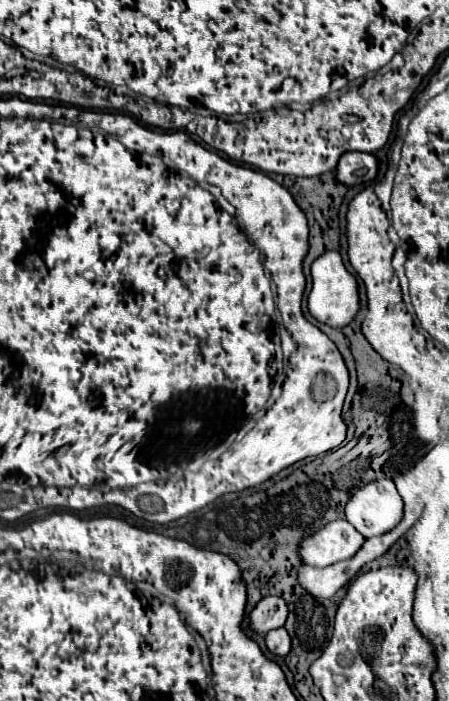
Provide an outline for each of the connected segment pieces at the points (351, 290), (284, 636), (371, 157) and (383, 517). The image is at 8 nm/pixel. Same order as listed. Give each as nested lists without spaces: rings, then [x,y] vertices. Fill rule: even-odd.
[[[326,251],[312,263],[312,291],[308,295],[308,311],[316,321],[336,329],[344,329],[358,315],[360,311],[358,283],[354,275],[344,267],[344,261],[338,251]]]
[[[284,627],[266,633],[266,647],[272,653],[276,653],[280,657],[286,657],[290,653],[290,645],[292,645],[292,641],[290,641],[290,635],[288,635],[288,631]]]
[[[350,151],[340,157],[336,167],[336,179],[346,185],[372,181],[378,175],[378,167],[380,167],[380,161],[374,153]]]
[[[392,479],[368,483],[352,495],[346,505],[346,519],[364,535],[384,535],[404,517],[404,501]]]

